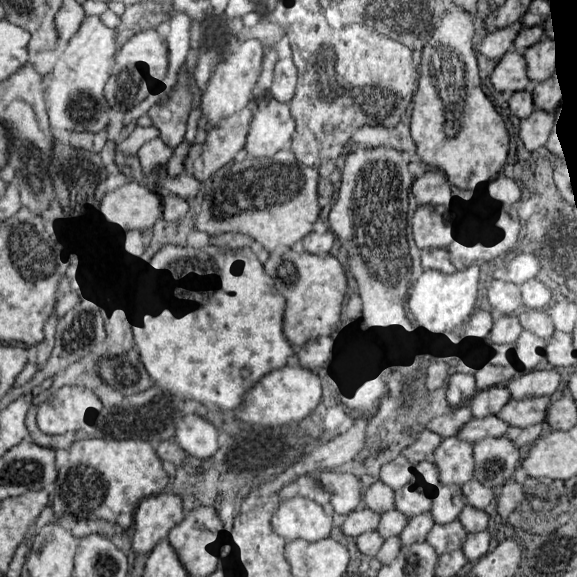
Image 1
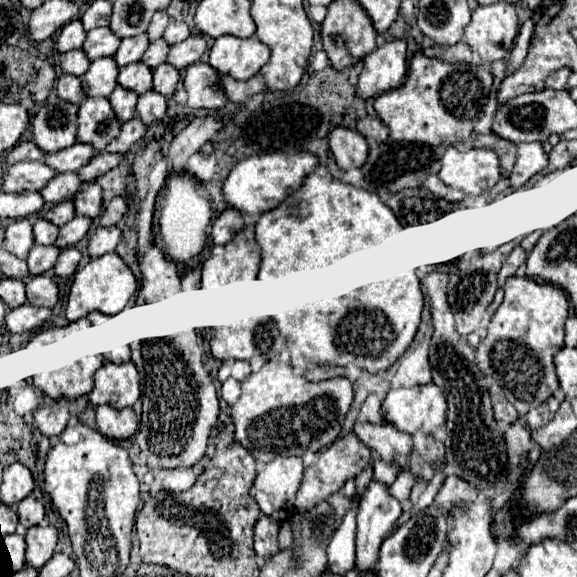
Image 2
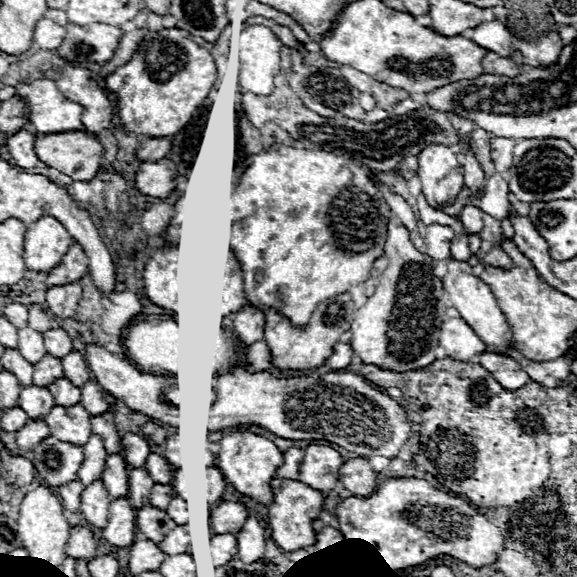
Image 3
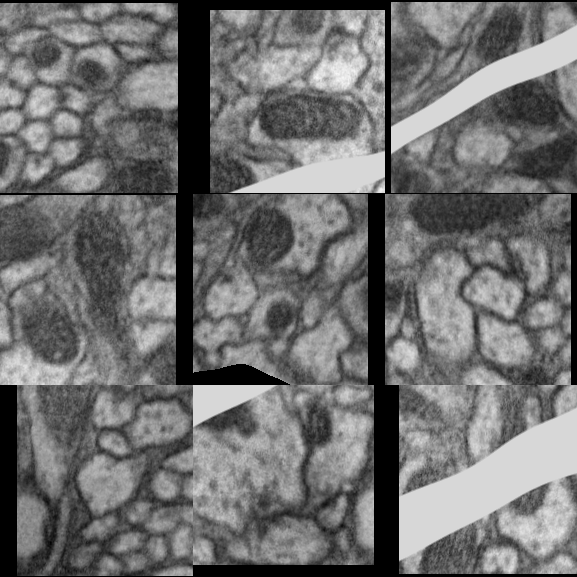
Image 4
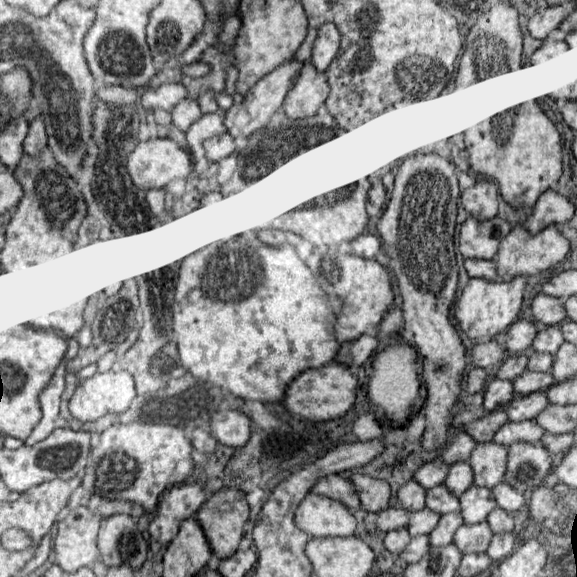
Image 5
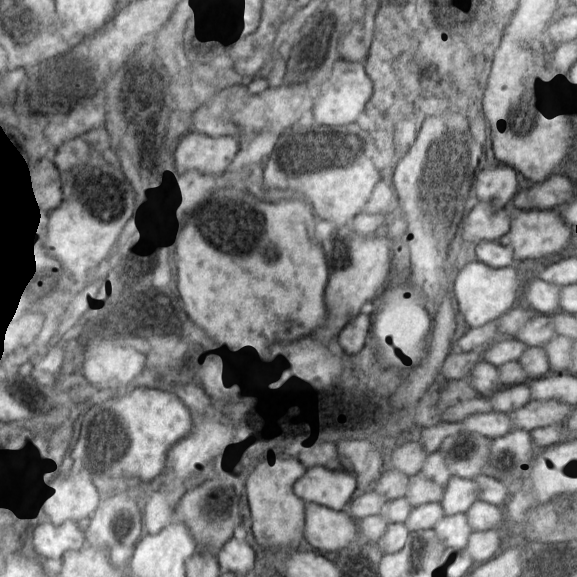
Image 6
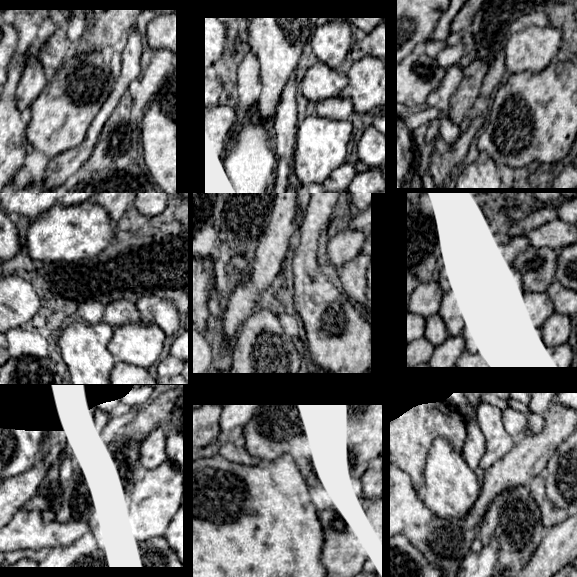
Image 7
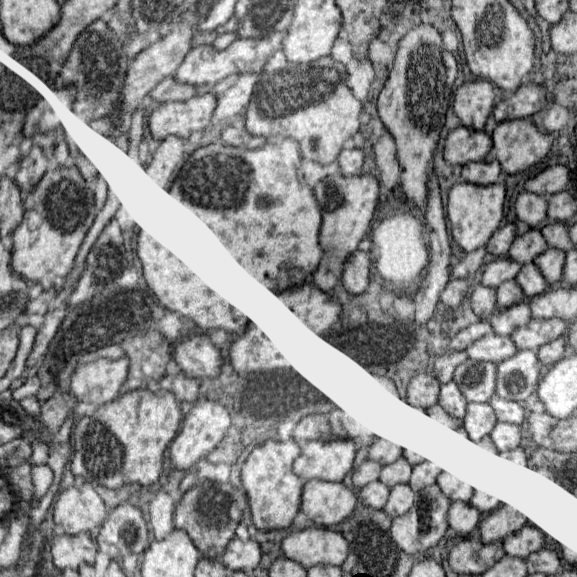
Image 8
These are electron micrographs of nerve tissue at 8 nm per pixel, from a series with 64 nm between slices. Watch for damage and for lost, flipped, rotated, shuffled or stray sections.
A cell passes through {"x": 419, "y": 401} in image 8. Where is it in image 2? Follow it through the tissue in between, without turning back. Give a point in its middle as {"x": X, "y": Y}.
{"x": 151, "y": 105}

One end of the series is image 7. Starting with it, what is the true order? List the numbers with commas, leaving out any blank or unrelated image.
7, 8, 6, 4, 2, 1, 5, 3

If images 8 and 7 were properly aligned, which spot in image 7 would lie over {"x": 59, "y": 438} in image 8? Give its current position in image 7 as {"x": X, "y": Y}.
{"x": 475, "y": 105}

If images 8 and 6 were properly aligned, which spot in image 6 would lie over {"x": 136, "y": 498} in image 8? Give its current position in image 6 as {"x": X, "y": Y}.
{"x": 134, "y": 493}

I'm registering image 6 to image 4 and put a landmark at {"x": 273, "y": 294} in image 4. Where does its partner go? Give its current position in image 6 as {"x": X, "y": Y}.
{"x": 115, "y": 497}

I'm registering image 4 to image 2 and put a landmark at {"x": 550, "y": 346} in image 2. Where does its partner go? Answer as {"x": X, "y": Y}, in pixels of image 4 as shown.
{"x": 11, "y": 349}

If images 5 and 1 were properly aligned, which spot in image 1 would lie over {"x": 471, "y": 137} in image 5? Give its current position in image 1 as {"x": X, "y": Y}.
{"x": 420, "y": 130}

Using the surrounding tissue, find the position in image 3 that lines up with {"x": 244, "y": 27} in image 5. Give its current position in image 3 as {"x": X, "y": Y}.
{"x": 544, "y": 295}

